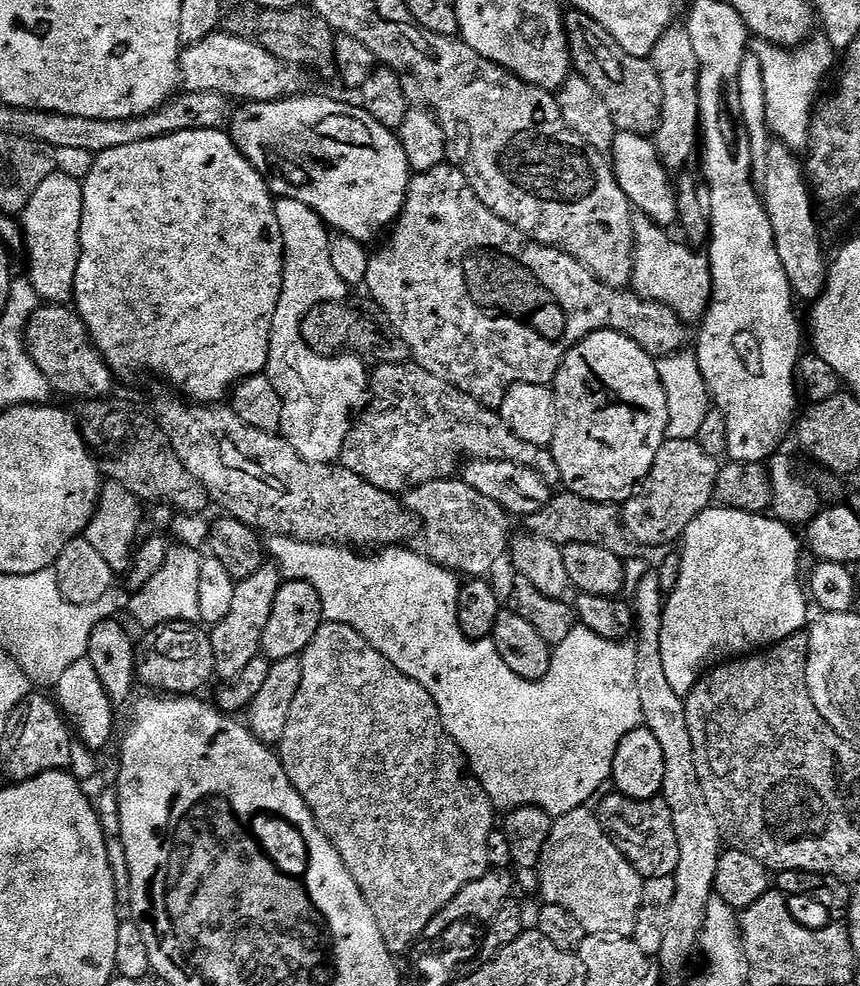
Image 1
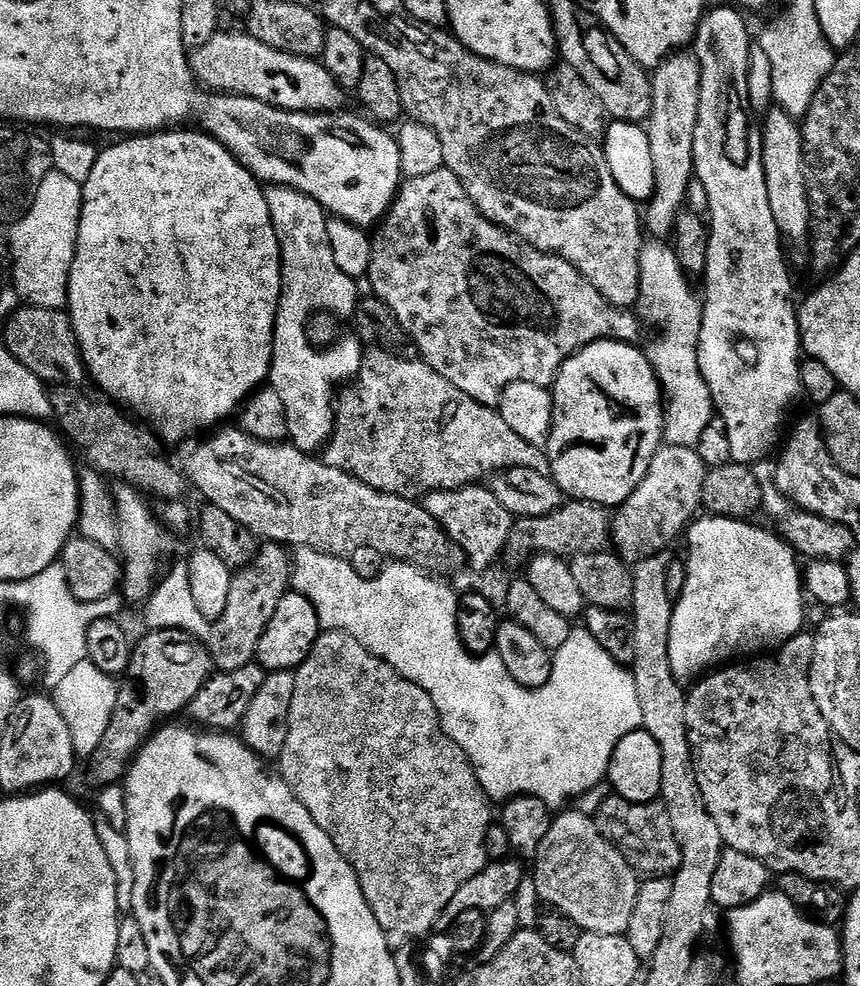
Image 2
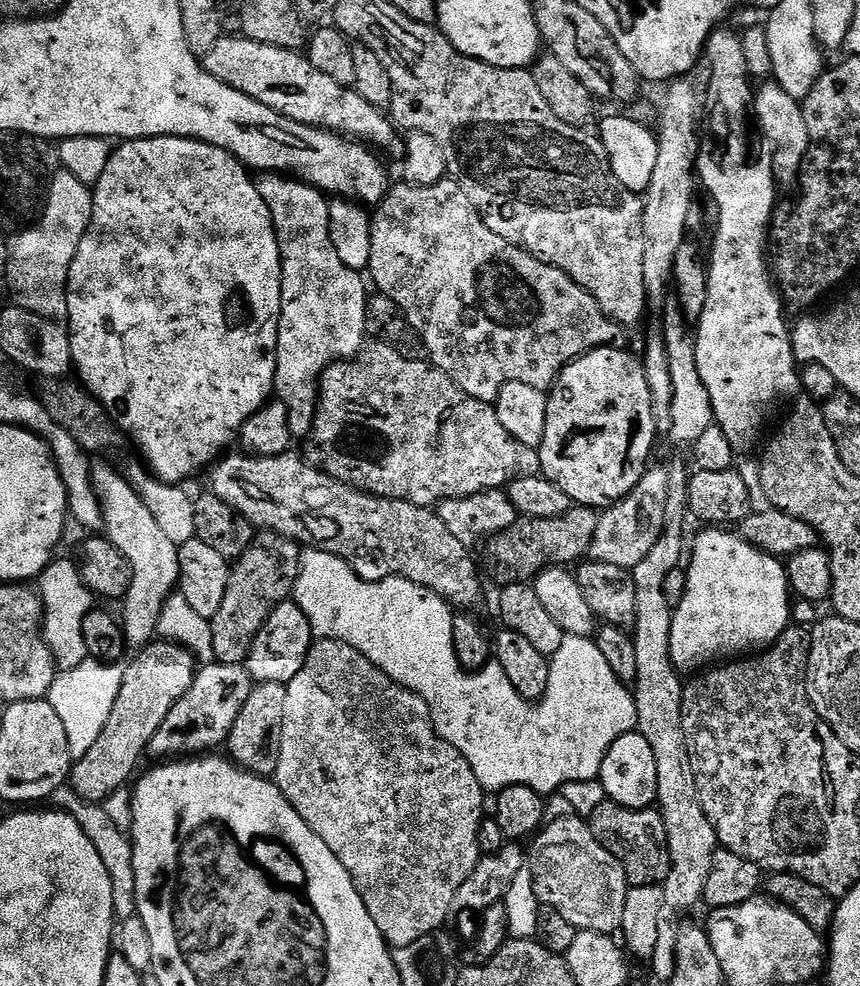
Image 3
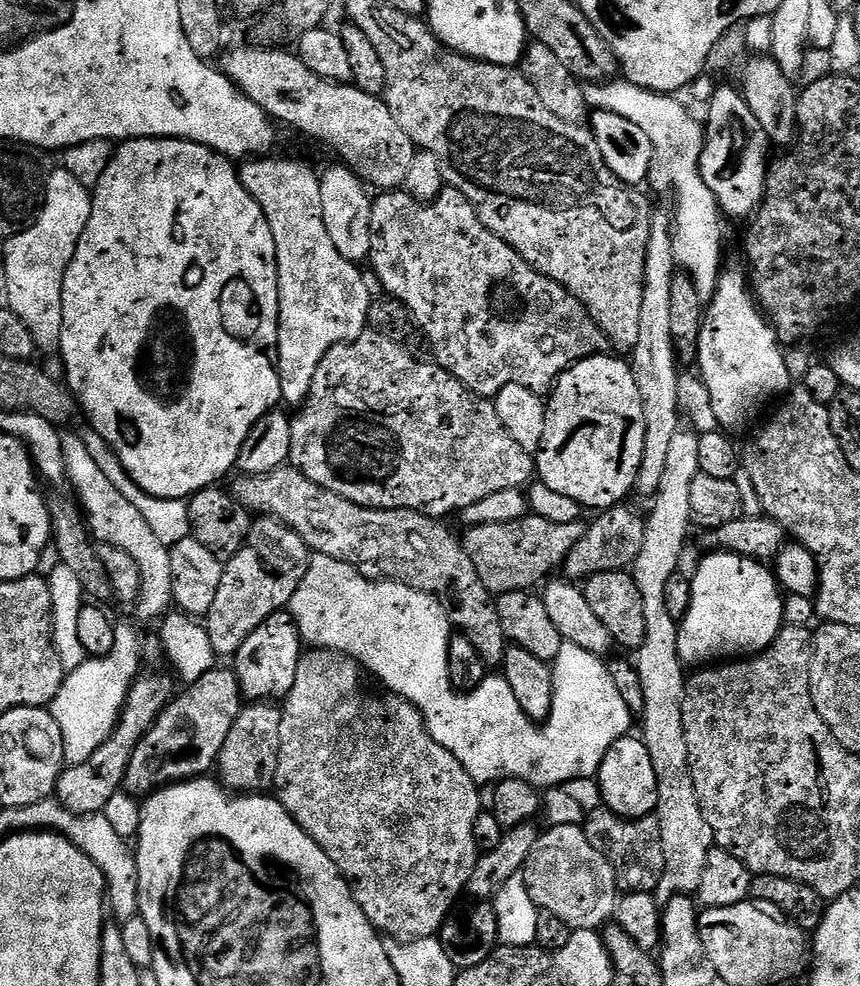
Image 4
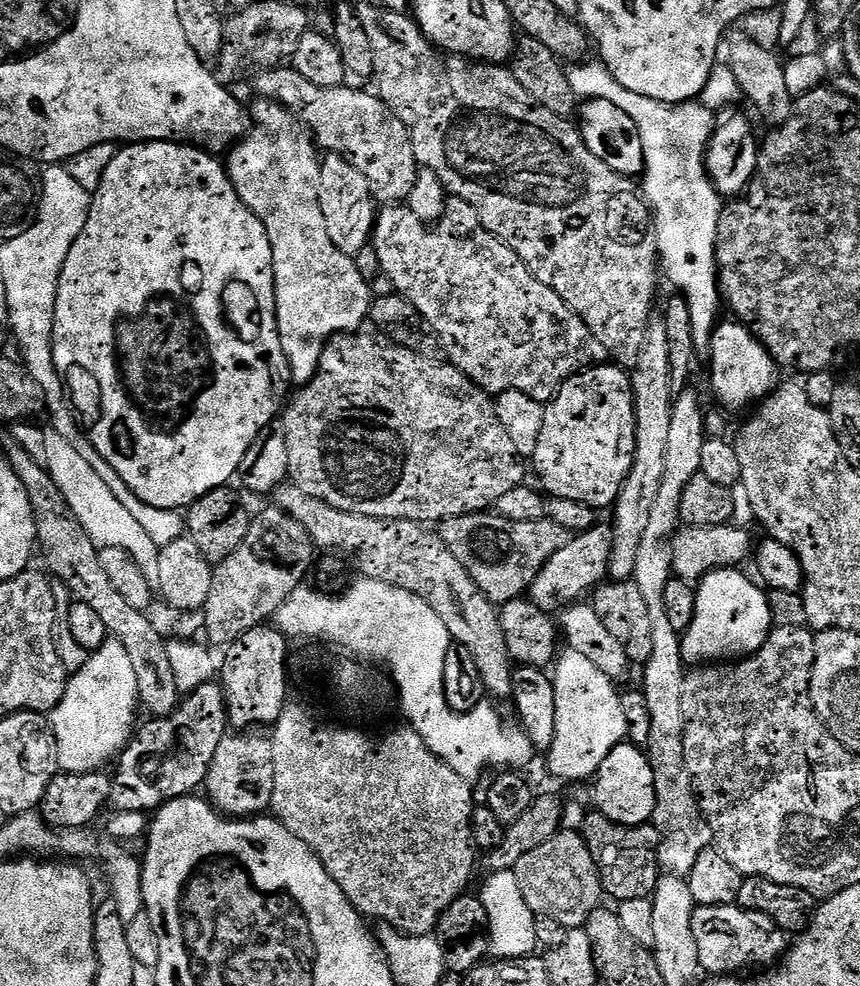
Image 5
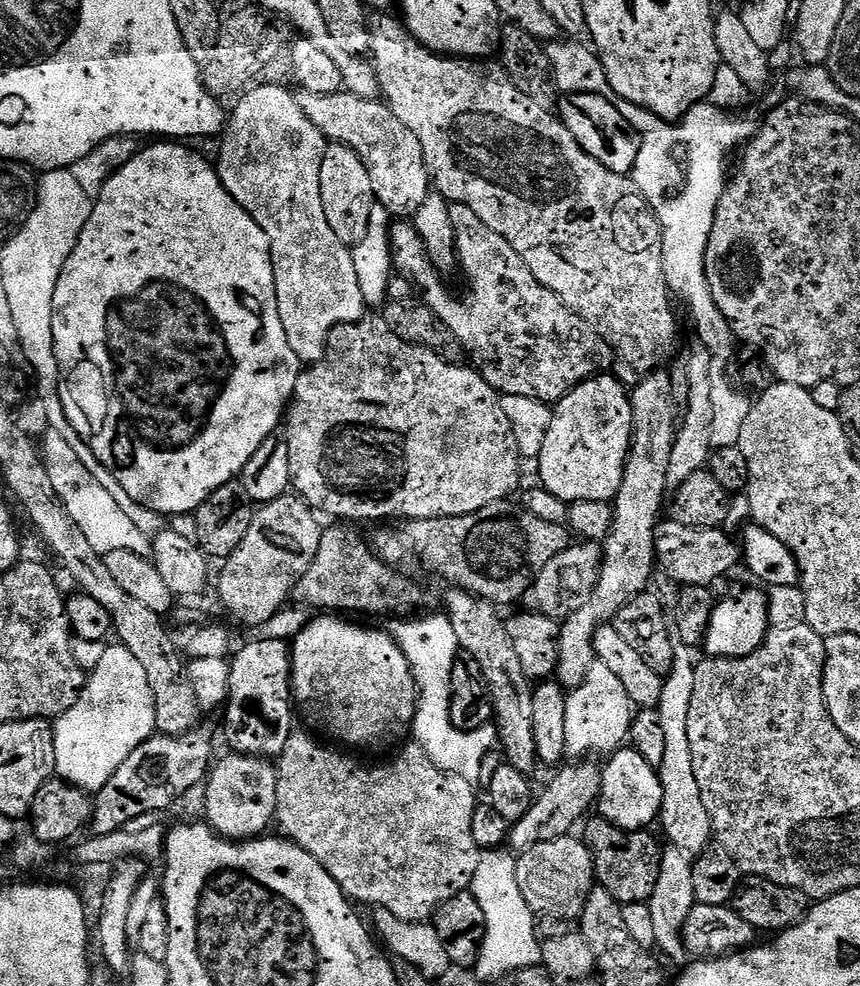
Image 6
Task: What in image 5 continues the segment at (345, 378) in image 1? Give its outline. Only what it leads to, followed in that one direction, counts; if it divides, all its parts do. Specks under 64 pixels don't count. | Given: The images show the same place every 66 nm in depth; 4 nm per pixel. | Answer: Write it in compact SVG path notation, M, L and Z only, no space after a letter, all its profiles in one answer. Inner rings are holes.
M256 98L252 108L250 104L250 124L248 131L227 153L228 177L234 190L238 190L238 198L242 198L258 222L266 226L274 258L276 321L282 348L292 366L292 384L303 386L316 376L325 343L341 332L357 331L363 325L360 323L369 319L374 292L368 289L369 281L358 270L355 259L342 254L342 250L330 242L326 218L322 218L322 202L318 198L322 152L316 137L293 112L283 108L277 100Z

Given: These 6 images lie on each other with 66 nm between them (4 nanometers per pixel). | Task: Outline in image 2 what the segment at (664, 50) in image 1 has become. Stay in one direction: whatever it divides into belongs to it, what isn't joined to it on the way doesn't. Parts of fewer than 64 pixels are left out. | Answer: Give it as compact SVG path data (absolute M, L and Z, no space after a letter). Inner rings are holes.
M673 54L651 73L651 77L652 115L646 121L646 131L650 138L650 154L654 157L654 194L643 209L642 224L649 237L668 238L676 231L676 220L679 218L682 209L687 205L684 203L688 200L688 191L691 190L692 184L694 188L696 174L694 130L698 130L698 98L702 86L700 62L692 54Z

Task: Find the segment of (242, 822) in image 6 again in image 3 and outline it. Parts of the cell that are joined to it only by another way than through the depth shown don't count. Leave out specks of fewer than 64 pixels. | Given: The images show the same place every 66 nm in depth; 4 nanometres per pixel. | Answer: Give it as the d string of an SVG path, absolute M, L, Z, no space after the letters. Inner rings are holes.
M278 682L256 684L230 730L226 743L227 755L257 776L275 777L278 758L282 754L282 721L286 715L287 689L288 685Z

